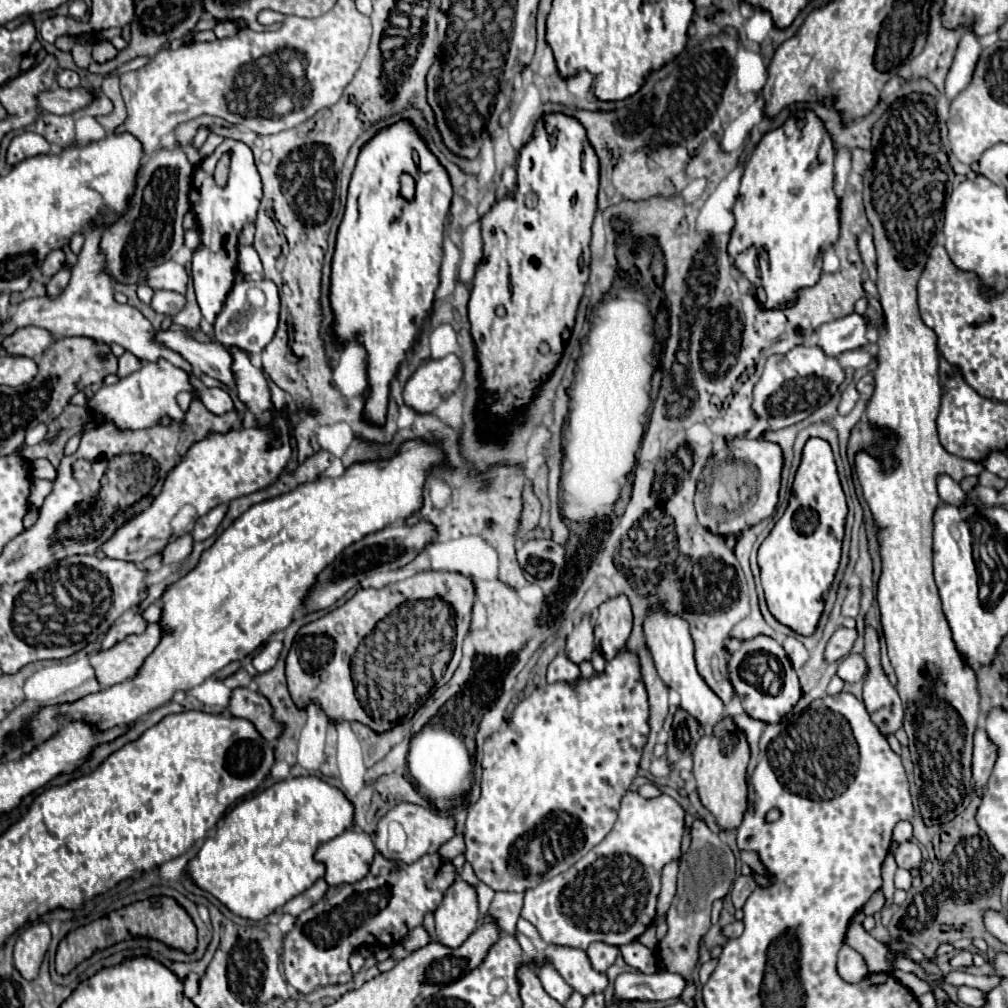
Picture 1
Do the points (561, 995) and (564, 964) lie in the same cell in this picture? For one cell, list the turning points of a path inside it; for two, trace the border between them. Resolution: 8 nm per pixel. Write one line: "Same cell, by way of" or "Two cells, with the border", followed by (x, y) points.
Two cells, with the border (548, 963), (555, 967), (555, 970), (561, 974), (563, 980), (574, 991)

